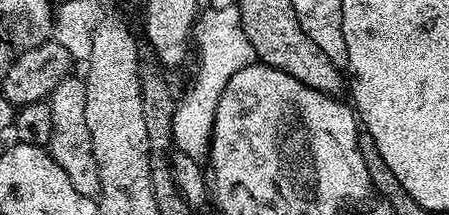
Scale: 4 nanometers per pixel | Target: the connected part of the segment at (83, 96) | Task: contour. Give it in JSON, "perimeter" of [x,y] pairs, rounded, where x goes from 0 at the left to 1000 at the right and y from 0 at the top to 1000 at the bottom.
{"perimeter":[[[154,344],[114,419],[107,479],[116,540],[116,642],[107,674],[111,730],[151,809],[151,847],[178,884],[178,902],[216,916],[223,884],[223,809],[205,716],[205,660],[196,623],[196,567],[187,567],[187,488],[196,460],[192,381],[180,349]]]}

